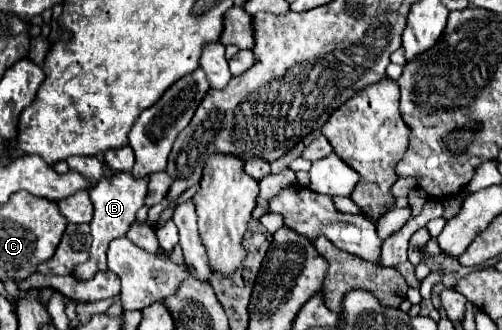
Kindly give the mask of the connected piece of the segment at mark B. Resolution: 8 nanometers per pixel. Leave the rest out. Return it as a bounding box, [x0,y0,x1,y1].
[72,172,148,280]

